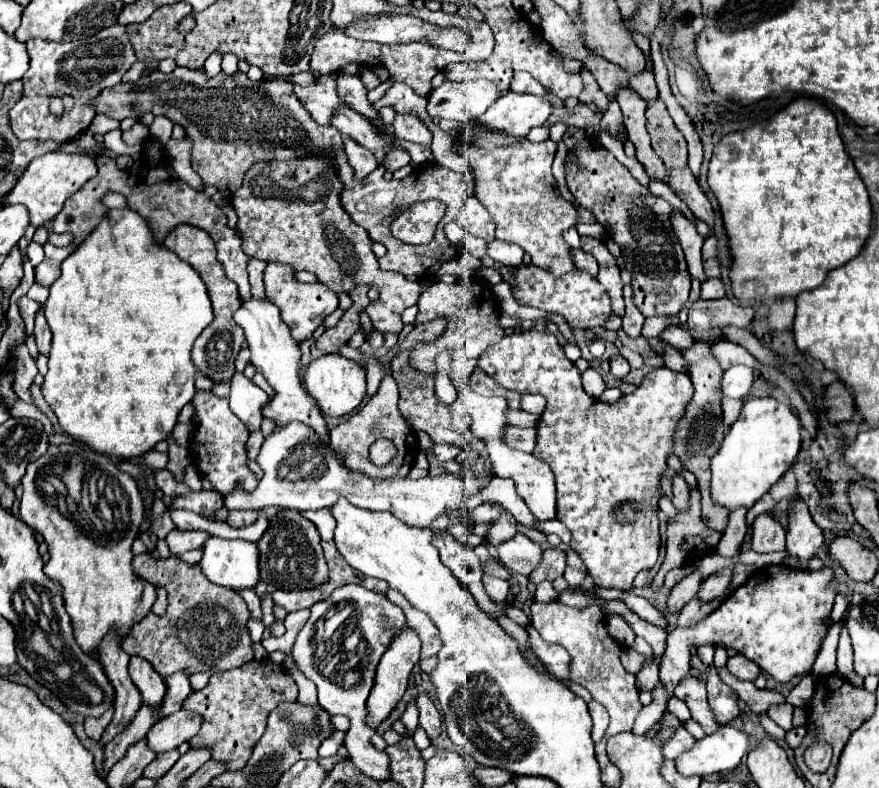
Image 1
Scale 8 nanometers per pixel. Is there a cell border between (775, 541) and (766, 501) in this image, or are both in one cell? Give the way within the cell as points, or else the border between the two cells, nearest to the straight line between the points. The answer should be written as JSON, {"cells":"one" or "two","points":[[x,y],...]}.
{"cells":"two","points":[[751,528],[754,524],[754,521],[756,520],[756,517],[759,517],[764,513],[771,512]]}

